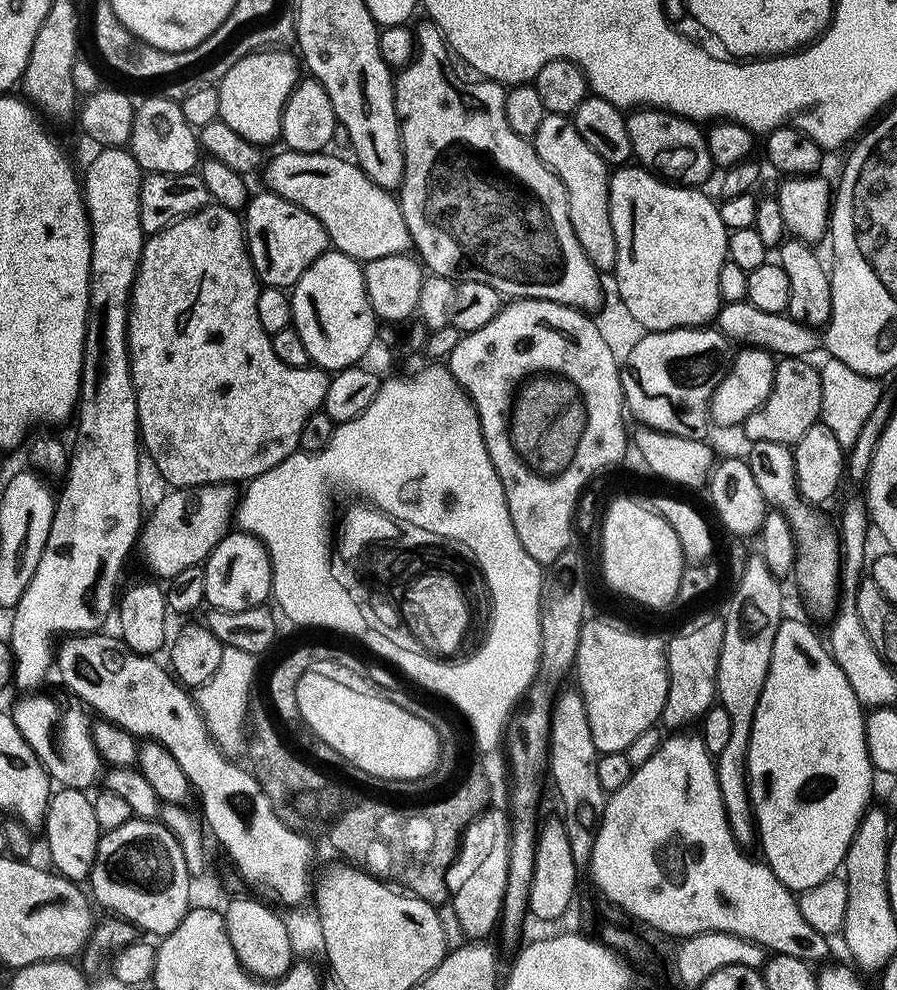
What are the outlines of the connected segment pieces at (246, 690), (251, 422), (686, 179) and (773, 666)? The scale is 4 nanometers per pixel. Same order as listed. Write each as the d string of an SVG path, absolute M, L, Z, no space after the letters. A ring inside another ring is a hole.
M225 648L222 654L222 666L218 666L218 674L210 678L200 688L195 689L194 699L204 716L205 726L213 742L225 754L233 754L246 744L246 725L249 723L249 708L254 697L252 687L256 684L256 671L261 661L254 654L246 654L246 650Z
M195 171L181 176L164 173L145 175L140 205L142 206L142 230L147 240L140 263L140 273L136 279L136 285L132 288L132 316L128 319L128 349L132 355L132 381L138 398L138 418L140 419L140 438L143 451L147 455L148 452L152 455L157 470L173 484L173 489L176 490L207 488L209 484L240 486L240 483L243 485L245 482L254 481L262 474L270 474L270 470L274 470L274 466L282 466L282 462L286 462L286 458L295 456L297 452L301 451L306 426L310 422L310 418L316 416L323 409L330 381L329 373L315 366L291 368L286 366L286 362L282 362L282 358L278 358L278 354L274 354L272 337L282 334L282 330L293 327L291 295L284 290L265 287L264 293L260 296L262 285L248 253L248 241L241 217L231 208L223 206L208 208L208 204L212 203L213 198L203 175L197 174ZM223 420L224 456L220 452L212 452L209 454L208 460L204 460L200 464L200 451L204 448L203 442L200 441L200 435L203 434L204 428L216 428Z
M642 108L628 116L628 125L635 163L661 180L686 188L700 188L714 173L708 137L695 119L662 112L658 108Z
M784 618L781 622L780 629L776 639L774 640L774 652L773 660L770 662L769 677L766 678L765 689L762 690L761 700L758 702L758 708L756 712L756 721L753 724L753 734L750 738L750 746L748 747L748 770L746 775L747 791L750 793L750 799L752 804L752 809L755 812L755 822L758 829L758 844L761 848L764 847L763 859L766 861L769 868L771 868L772 873L778 877L778 879L783 882L784 885L788 887L794 894L803 894L814 890L814 886L822 886L822 882L833 879L837 875L836 871L843 869L845 867L848 851L852 845L852 839L854 834L858 830L861 820L864 819L865 812L868 811L870 805L873 803L872 800L872 776L874 777L874 769L872 767L872 759L868 753L868 747L866 746L866 730L864 729L864 721L866 719L865 709L862 707L860 699L854 694L854 686L850 686L850 682L846 678L846 674L842 674L840 667L836 665L836 660L832 656L831 651L820 641L820 636L807 624L804 620L790 620L790 618Z

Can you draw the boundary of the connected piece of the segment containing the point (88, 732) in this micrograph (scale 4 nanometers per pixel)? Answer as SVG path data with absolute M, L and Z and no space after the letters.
M30 694L23 697L24 700L14 710L11 709L10 715L57 785L68 790L87 791L97 779L101 779L104 767L103 756L96 746L92 722L89 722L88 714L79 705L70 706L66 700L57 701L52 696L44 695Z

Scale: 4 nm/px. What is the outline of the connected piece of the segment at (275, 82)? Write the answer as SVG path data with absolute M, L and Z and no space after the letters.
M265 50L249 55L238 62L218 84L220 89L219 119L230 126L230 130L242 134L248 142L269 146L279 141L283 134L283 116L288 100L294 95L302 80L302 64L288 50Z

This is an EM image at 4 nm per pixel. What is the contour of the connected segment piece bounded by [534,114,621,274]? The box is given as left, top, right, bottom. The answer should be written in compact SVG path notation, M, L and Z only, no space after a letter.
M548 114L542 122L542 130L538 130L534 147L538 158L542 158L544 165L566 186L570 222L574 226L574 234L578 234L578 242L582 242L582 250L586 250L597 272L615 273L621 261L618 258L618 242L614 238L612 225L610 165L602 158L598 158L594 150L590 150L586 138L578 134L575 119L567 116Z

